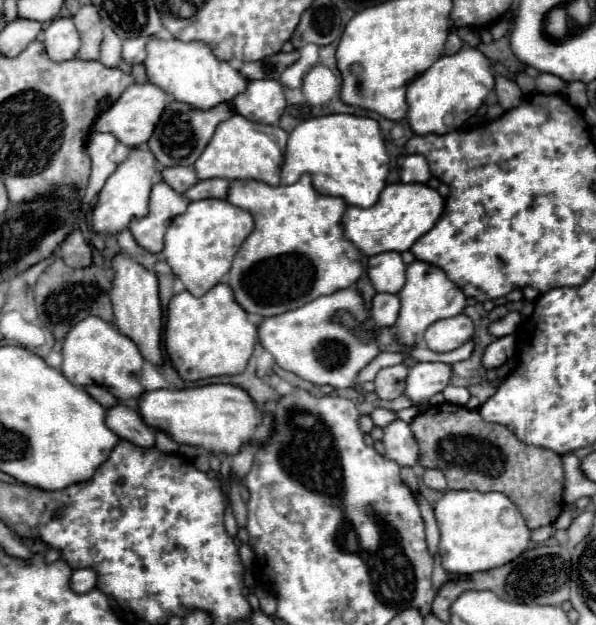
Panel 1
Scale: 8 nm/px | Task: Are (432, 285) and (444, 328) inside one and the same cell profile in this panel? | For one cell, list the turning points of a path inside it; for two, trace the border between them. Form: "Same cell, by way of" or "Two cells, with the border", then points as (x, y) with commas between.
Two cells, with the border (424, 343), (425, 332), (432, 323), (435, 323), (438, 319), (455, 317), (464, 312)

